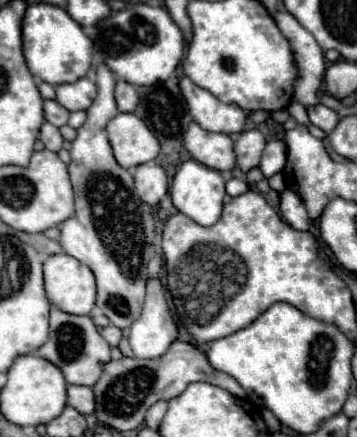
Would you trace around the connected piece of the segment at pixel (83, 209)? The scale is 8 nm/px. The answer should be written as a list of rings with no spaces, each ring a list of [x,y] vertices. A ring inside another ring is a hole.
[[[104,64],[98,68],[96,86],[98,96],[86,110],[86,122],[76,130],[76,138],[70,148],[68,172],[74,188],[76,216],[58,224],[58,242],[66,254],[74,256],[94,272],[98,284],[96,306],[102,308],[114,326],[130,328],[142,312],[148,260],[152,256],[156,232],[152,214],[146,212],[146,204],[142,204],[134,192],[132,174],[118,166],[106,136],[106,124],[118,114],[118,108],[114,100],[116,78]]]

